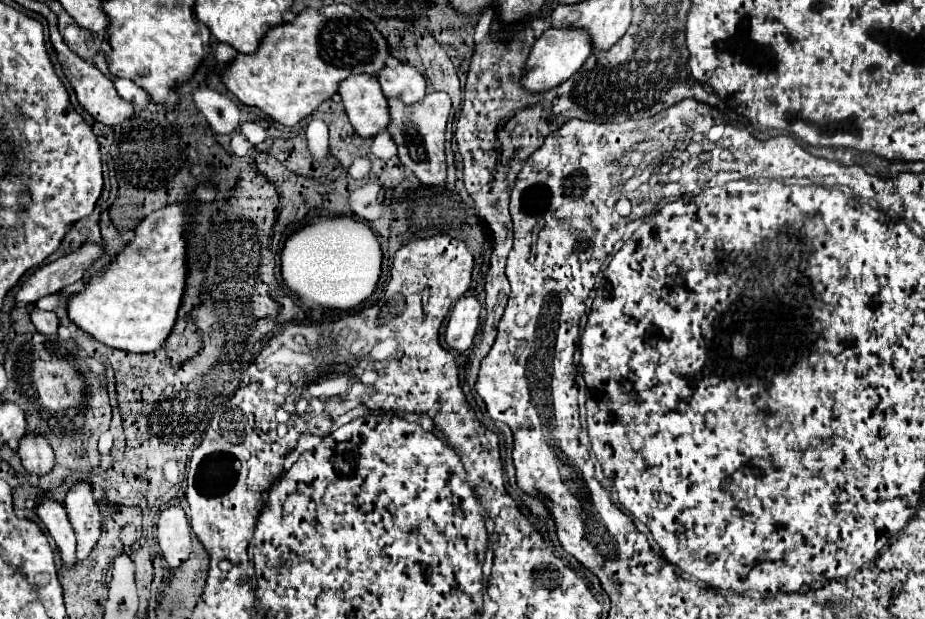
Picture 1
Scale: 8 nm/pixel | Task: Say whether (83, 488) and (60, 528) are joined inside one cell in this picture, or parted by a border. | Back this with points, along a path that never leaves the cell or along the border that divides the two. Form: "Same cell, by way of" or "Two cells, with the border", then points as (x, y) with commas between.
Two cells, with the border (64, 505), (67, 515), (69, 516), (69, 521), (71, 522), (71, 525), (73, 526), (76, 535), (76, 556), (78, 560)

